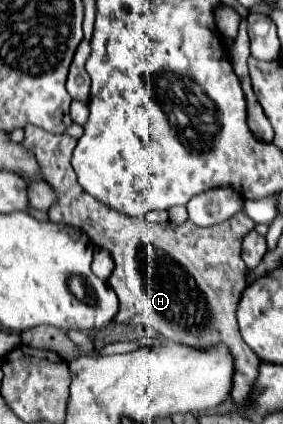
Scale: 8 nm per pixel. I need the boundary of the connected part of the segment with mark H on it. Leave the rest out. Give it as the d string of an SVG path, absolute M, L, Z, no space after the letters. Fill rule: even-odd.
M27 125L23 147L35 153L45 181L59 197L49 211L49 219L85 231L97 247L111 253L115 269L109 277L109 285L119 297L119 313L113 321L123 325L151 325L167 339L193 347L215 345L215 341L227 343L235 357L235 385L231 399L241 407L247 407L261 359L241 339L235 311L245 289L247 273L241 259L241 243L255 223L245 213L237 213L229 221L213 227L197 227L191 221L185 221L183 225L171 221L153 225L139 217L127 217L115 213L115 209L107 209L101 201L95 201L75 181L75 171L71 169L71 149L75 149L75 139L65 133L53 135L35 125Z

